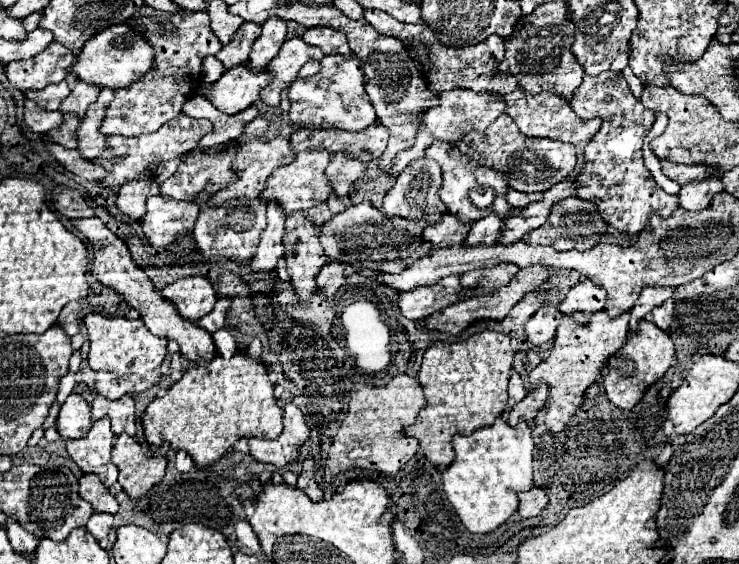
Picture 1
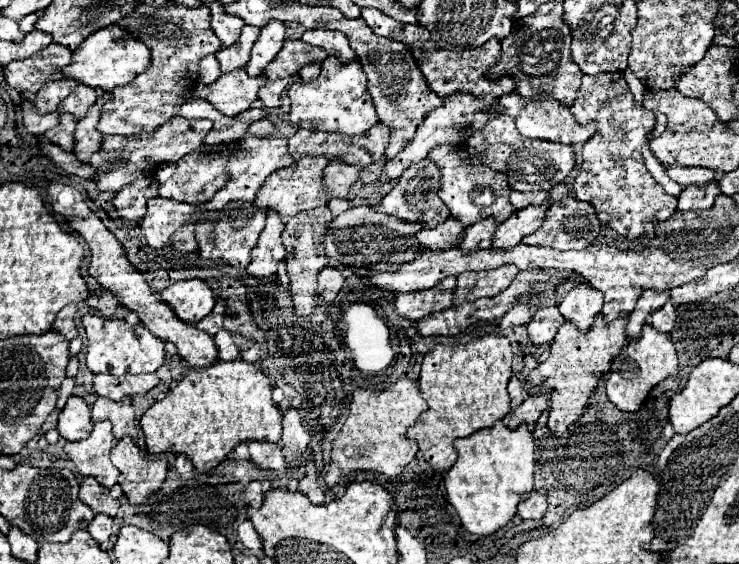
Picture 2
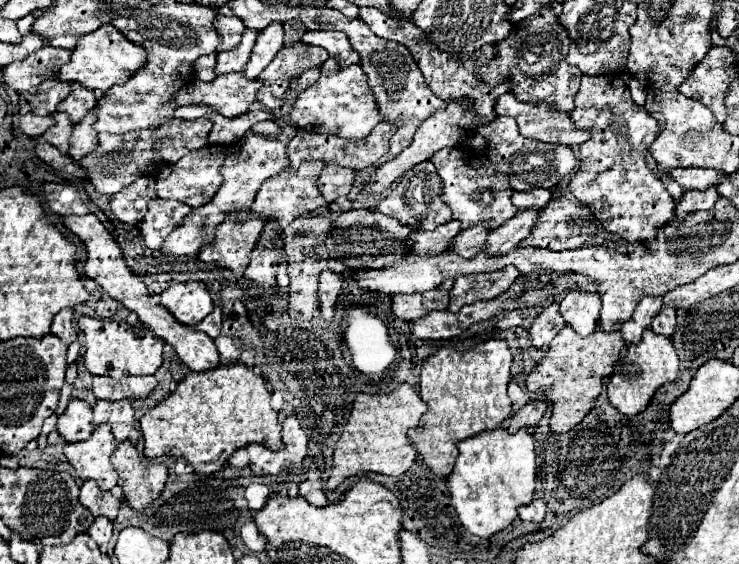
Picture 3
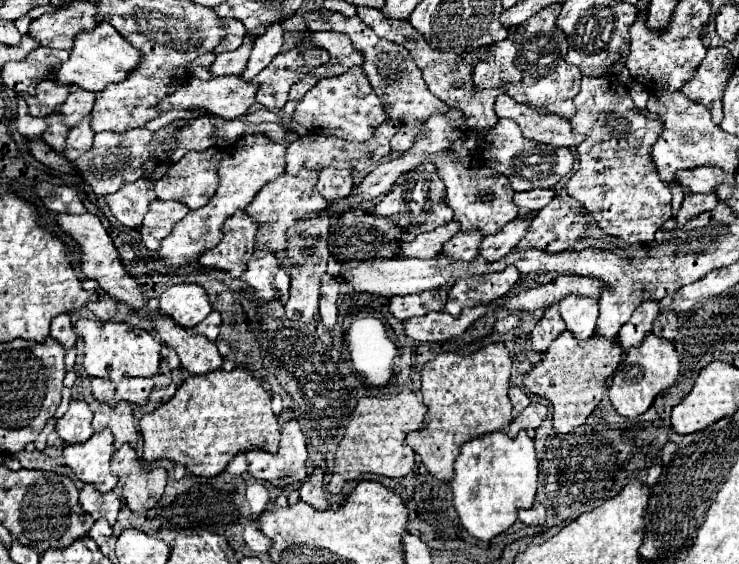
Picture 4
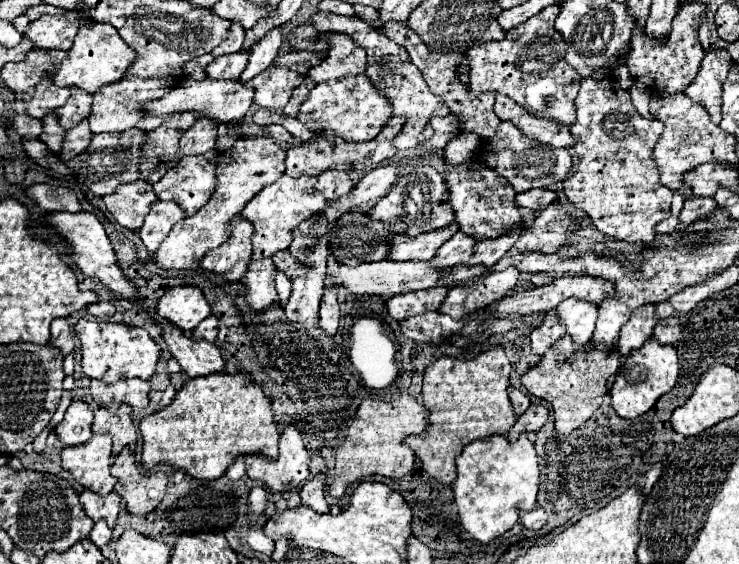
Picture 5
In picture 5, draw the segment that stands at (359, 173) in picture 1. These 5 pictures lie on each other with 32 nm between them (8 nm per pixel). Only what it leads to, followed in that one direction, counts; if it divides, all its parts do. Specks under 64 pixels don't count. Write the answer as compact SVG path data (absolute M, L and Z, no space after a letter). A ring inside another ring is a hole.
M328 170L328 172L322 172L318 176L318 182L316 182L316 190L324 194L326 200L334 200L336 196L344 196L348 194L350 190L354 188L354 182L350 180L348 172L340 172L340 170Z

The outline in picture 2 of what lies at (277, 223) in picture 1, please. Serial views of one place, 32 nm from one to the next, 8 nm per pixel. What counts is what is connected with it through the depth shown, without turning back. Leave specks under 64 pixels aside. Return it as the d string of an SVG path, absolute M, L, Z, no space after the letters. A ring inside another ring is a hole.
M276 212L266 218L266 228L260 234L258 246L252 250L252 262L246 268L248 276L258 278L260 282L274 282L276 280L276 264L284 260L286 252L282 246L282 230L284 224Z

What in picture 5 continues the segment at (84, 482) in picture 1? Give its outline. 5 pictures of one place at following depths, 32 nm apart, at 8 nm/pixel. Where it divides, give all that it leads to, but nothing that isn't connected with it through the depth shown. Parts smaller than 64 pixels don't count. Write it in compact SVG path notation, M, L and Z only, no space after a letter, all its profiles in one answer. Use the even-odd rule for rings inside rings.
M84 490L80 494L80 502L82 502L88 518L92 518L94 522L106 520L106 524L110 528L114 528L118 512L120 512L120 496L116 492L112 492L108 496L96 496L94 492Z

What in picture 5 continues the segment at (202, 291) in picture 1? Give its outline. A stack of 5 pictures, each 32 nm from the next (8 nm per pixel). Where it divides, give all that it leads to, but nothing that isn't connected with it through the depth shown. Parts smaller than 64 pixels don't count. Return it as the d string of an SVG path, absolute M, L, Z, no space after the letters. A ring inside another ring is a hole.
M176 286L170 288L160 300L156 314L162 320L168 320L176 328L190 332L194 330L204 318L210 316L210 306L200 288L192 286Z

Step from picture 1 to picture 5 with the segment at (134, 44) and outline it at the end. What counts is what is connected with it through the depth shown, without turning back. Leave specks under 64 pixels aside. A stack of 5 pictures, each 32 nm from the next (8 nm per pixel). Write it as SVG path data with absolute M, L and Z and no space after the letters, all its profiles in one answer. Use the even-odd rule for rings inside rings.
M92 20L78 28L74 46L68 50L68 56L62 60L60 70L54 74L52 82L58 86L76 86L92 94L96 88L120 80L124 74L122 66L130 66L134 58L134 50L118 36L118 30L114 26Z

